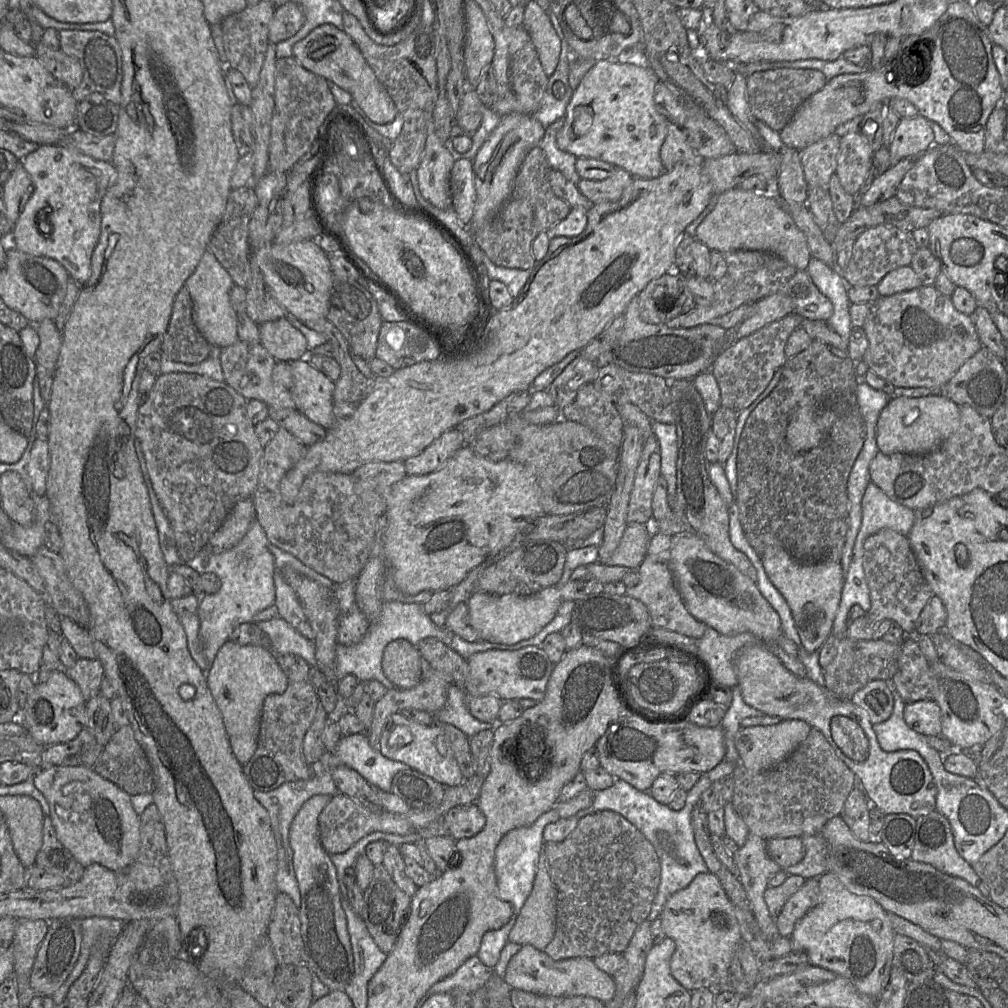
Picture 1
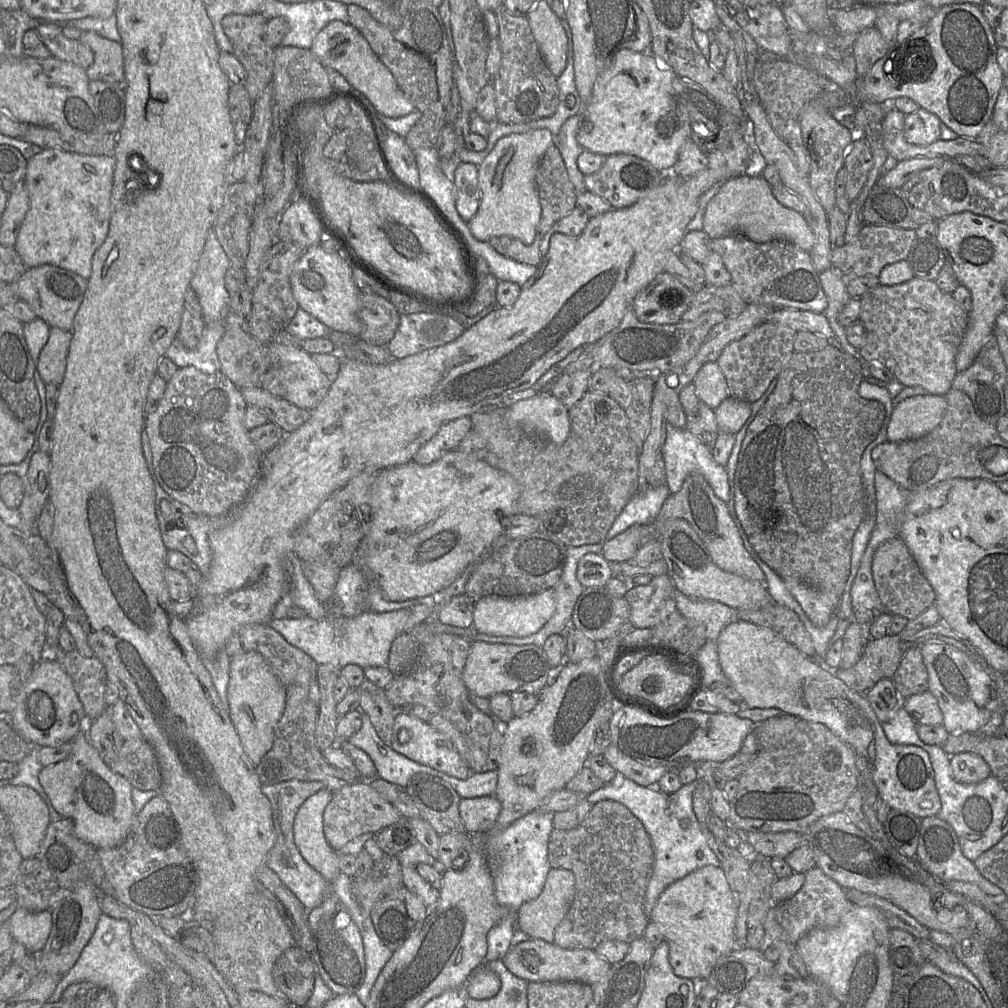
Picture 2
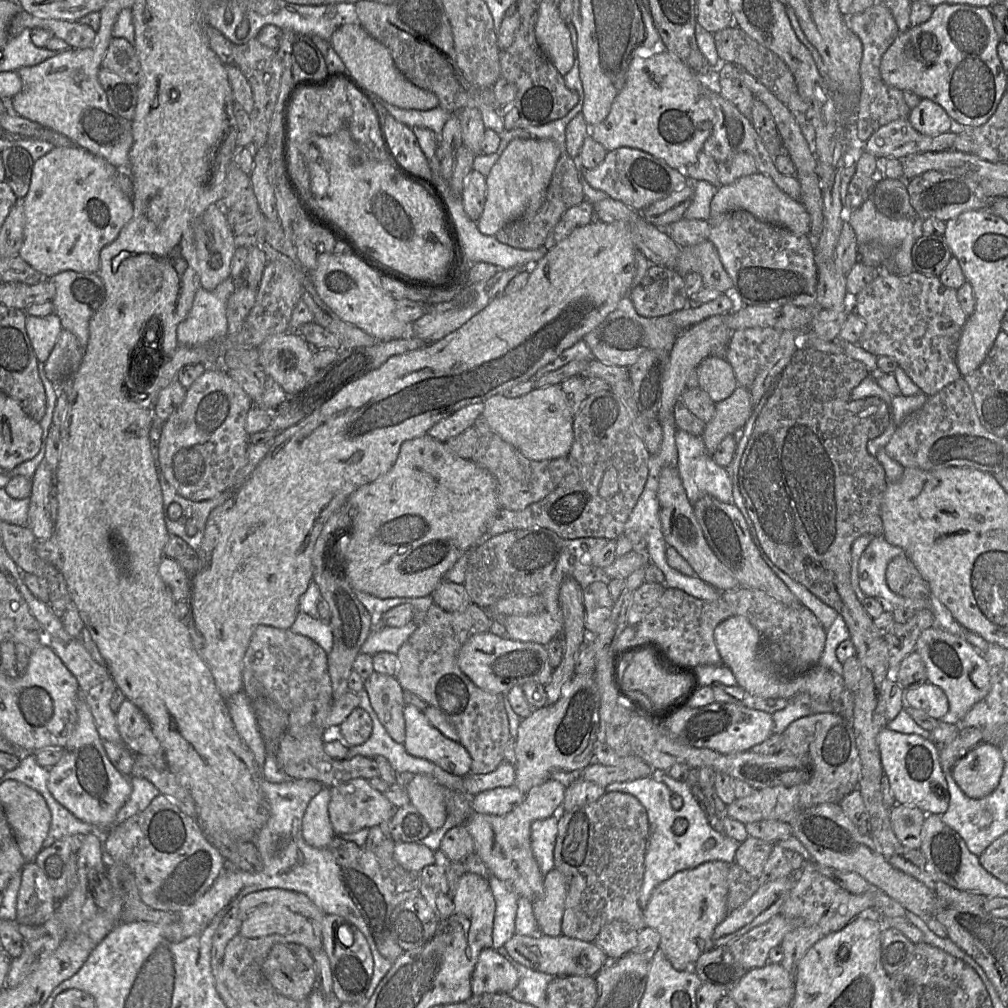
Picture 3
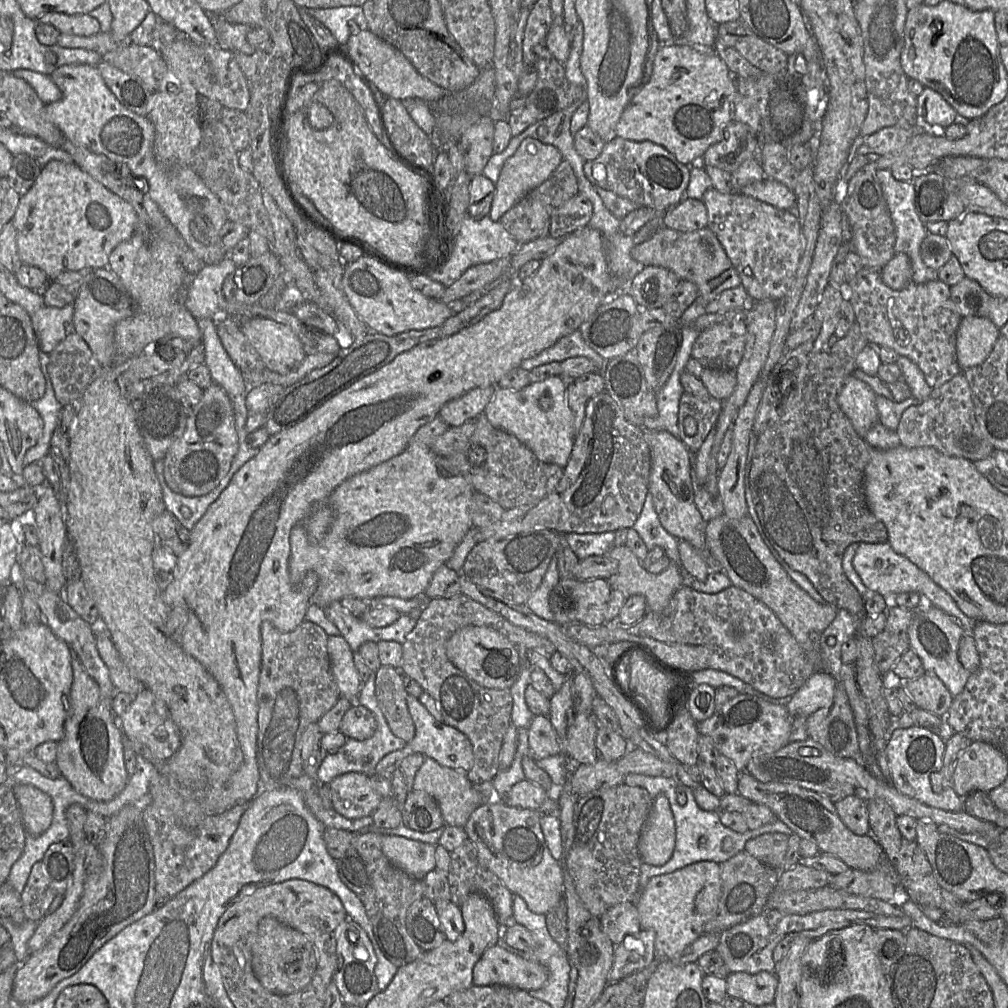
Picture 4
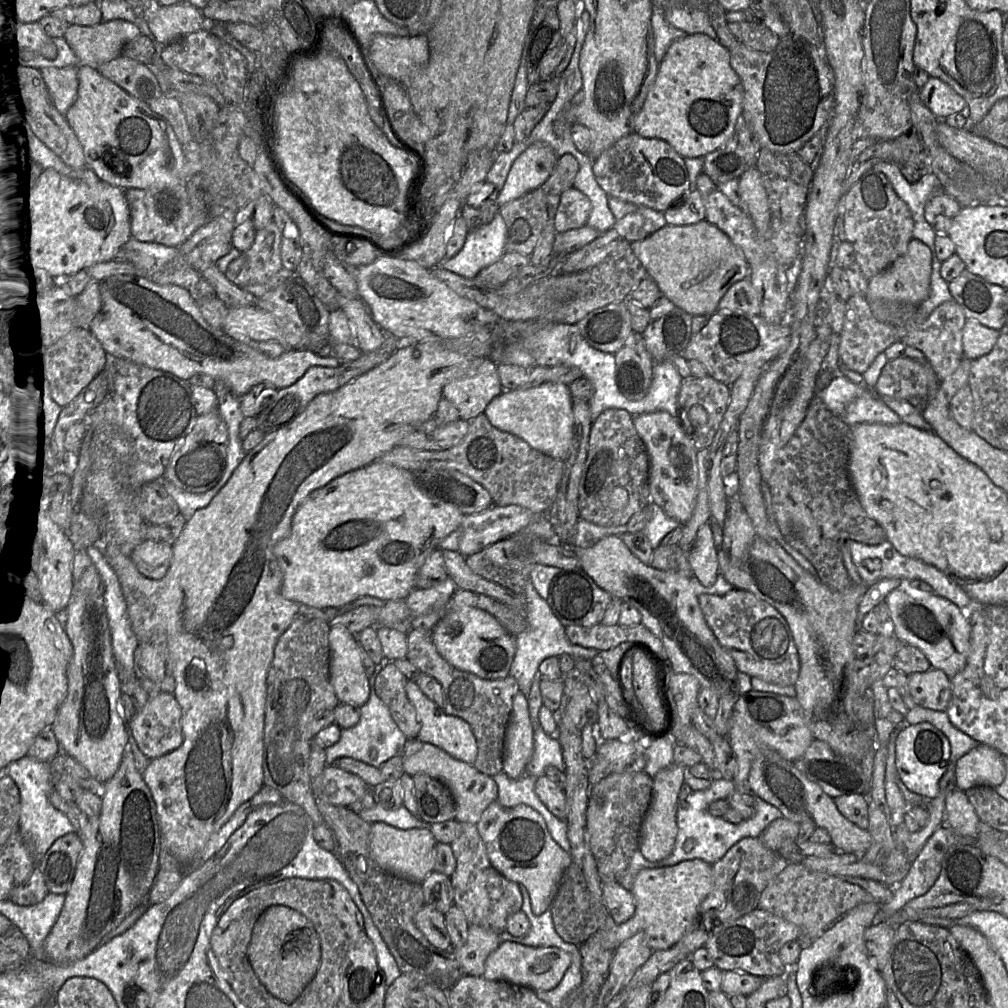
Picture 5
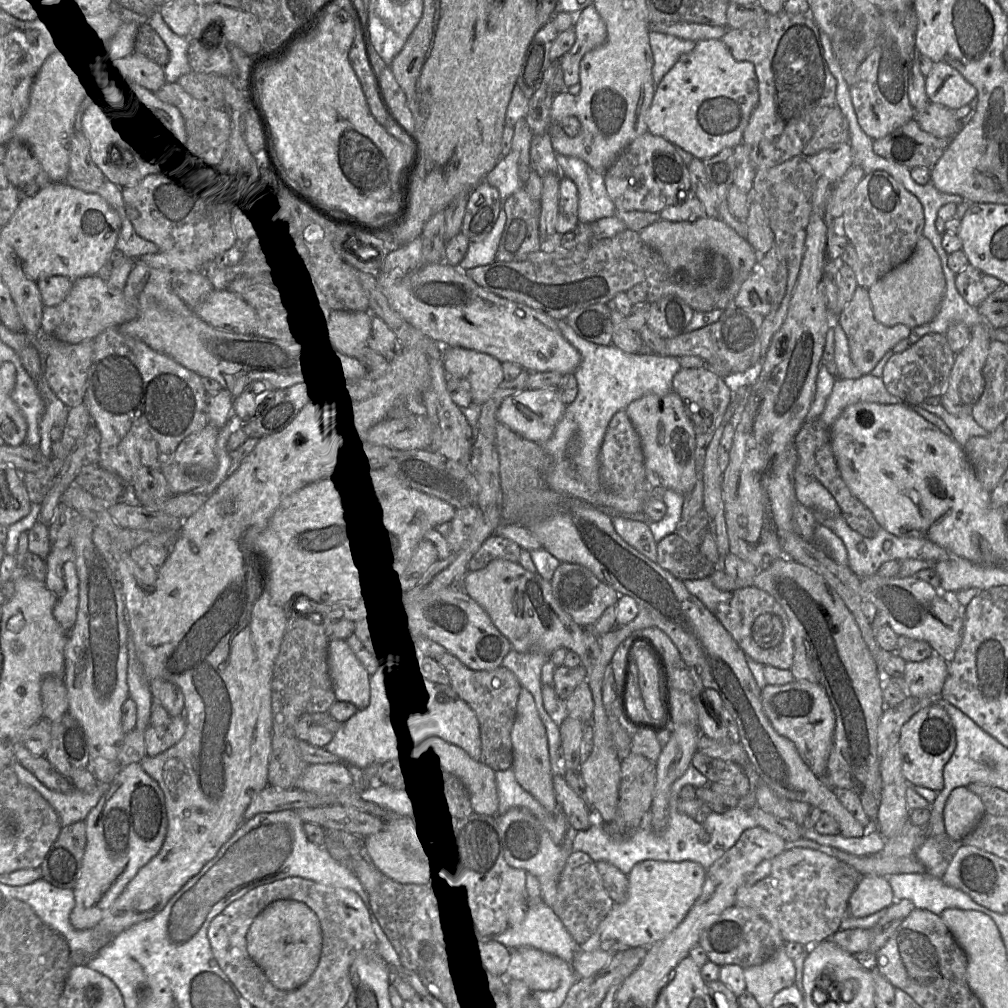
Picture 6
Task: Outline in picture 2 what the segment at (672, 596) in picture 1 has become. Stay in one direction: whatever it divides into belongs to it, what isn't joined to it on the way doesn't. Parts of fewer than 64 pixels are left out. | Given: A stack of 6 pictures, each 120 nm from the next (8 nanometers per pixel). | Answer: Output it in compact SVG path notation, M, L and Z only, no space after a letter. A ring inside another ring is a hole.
M667 575L654 576L647 585L629 585L625 599L630 607L629 624L632 628L652 629L677 611L675 587Z

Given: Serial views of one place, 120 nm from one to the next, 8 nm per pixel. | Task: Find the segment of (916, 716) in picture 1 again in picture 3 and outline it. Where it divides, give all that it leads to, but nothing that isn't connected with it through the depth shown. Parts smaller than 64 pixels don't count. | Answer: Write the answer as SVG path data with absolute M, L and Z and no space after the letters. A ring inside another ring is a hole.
M929 682L905 691L904 706L905 705L922 710L936 720L943 719L949 710L945 693L939 687Z

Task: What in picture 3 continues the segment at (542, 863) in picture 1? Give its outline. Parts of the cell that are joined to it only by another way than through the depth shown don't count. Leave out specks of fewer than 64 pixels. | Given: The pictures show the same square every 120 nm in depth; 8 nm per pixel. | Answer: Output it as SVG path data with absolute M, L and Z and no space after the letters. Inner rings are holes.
M557 869L544 876L544 892L532 902L533 914L543 935L562 935L561 923L567 896L567 879Z

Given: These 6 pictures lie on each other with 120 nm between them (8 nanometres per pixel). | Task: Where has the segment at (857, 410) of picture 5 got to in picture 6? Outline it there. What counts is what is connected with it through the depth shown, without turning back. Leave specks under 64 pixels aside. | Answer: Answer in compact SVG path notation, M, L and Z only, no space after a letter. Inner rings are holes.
M868 373L858 379L836 378L820 416L822 423L831 427L847 406L857 402L903 403L900 398L887 391L881 377Z

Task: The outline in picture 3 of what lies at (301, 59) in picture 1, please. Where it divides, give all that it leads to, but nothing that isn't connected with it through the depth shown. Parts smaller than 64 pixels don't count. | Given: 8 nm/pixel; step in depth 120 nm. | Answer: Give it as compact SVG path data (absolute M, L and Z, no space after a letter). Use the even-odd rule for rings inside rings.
M360 24L340 26L334 31L329 41L344 63L346 72L365 87L372 98L378 98L402 109L430 110L438 107L437 96L430 91L417 87L405 78L396 68L387 47L374 39Z

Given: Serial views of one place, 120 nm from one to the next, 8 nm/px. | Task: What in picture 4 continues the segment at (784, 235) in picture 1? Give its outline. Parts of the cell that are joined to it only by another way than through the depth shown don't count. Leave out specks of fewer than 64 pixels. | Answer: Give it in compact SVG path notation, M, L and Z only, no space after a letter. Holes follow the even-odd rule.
M765 177L743 186L739 193L760 200L780 210L794 211L796 194L784 184Z

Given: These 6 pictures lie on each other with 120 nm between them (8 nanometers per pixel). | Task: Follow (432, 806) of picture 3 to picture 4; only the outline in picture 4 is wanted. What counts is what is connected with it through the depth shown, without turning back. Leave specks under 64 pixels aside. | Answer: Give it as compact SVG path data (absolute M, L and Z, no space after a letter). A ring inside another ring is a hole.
M428 757L417 771L412 789L424 791L436 800L445 825L464 828L470 815L482 805L481 796L468 779L467 772L442 766Z

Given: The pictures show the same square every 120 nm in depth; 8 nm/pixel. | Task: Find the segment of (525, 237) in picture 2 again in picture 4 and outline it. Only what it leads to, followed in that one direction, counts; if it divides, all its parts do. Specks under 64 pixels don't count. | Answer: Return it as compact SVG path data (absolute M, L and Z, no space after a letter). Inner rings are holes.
M533 138L524 139L516 152L509 157L495 183L495 195L488 216L493 221L501 217L528 193L544 183L562 161L560 152L552 145L543 144Z

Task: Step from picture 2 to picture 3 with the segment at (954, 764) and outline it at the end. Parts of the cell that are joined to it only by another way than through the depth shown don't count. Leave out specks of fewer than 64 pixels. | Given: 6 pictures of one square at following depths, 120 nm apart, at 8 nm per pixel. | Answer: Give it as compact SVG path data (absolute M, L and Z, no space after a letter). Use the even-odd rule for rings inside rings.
M982 744L961 758L951 772L964 795L979 799L997 788L1005 764L998 746Z

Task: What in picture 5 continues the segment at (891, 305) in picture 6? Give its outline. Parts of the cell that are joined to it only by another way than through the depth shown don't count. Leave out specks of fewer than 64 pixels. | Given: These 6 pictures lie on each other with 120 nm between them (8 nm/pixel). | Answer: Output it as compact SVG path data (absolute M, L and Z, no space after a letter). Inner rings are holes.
M912 238L906 252L895 262L869 280L866 300L872 302L893 302L918 307L930 292L932 273L932 252L922 241Z

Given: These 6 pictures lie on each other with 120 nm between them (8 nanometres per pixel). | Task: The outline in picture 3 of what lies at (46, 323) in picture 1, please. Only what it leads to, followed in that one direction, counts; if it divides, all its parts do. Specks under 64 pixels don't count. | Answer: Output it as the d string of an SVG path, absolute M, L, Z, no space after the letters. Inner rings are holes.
M62 329L44 363L46 377L57 386L67 383L79 368L83 351L76 336Z

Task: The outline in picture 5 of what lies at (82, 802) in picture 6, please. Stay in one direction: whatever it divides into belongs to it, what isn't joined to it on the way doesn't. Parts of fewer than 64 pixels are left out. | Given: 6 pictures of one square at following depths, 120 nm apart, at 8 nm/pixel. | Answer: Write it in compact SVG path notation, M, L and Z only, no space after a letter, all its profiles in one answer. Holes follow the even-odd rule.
M26 755L7 767L7 775L16 783L20 792L20 833L22 839L38 863L38 860L44 857L52 844L60 837L74 832L74 827L69 818L56 809L50 801L50 794L55 790L56 780L48 762L41 762Z

